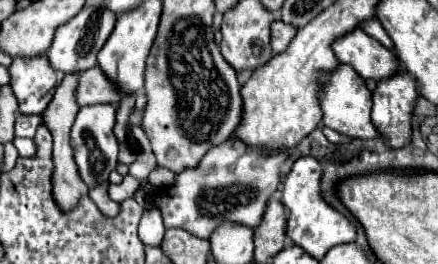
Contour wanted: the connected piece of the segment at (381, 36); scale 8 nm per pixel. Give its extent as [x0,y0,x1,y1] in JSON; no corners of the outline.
[360,18,394,50]

